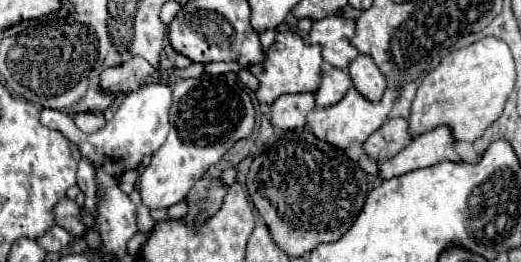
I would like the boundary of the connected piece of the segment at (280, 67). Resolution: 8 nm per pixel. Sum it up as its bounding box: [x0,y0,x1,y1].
[249,31,323,105]

